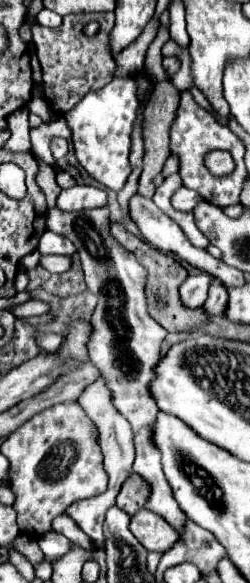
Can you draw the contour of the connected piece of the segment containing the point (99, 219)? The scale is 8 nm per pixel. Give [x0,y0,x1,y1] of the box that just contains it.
[47,206,185,532]

